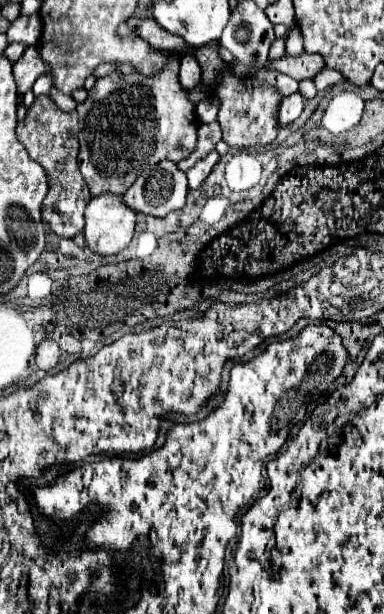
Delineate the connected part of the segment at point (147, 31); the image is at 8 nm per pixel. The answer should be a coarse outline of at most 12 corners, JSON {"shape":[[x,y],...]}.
{"shape":[[152,17],[134,31],[156,49],[186,53],[184,41],[164,31]]}

